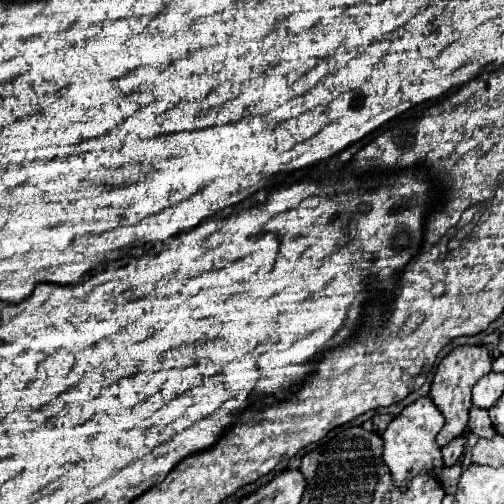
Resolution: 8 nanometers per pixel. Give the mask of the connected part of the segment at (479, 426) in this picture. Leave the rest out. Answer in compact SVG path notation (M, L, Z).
M480 407L470 409L468 431L472 431L476 437L484 437L484 439L492 439L496 435L496 429L492 427L492 421L490 421L486 409L480 409Z

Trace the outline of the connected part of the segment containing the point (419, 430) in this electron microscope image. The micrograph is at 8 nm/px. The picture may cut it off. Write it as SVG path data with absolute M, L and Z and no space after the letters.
M430 397L416 399L414 403L404 407L398 417L394 417L390 421L386 431L382 433L382 437L384 437L382 459L388 465L388 469L392 471L392 477L400 487L404 487L418 473L430 473L432 477L440 475L444 461L442 461L442 453L440 453L440 447L436 445L434 437L442 425L444 425L444 417L438 411L438 407L432 403Z

